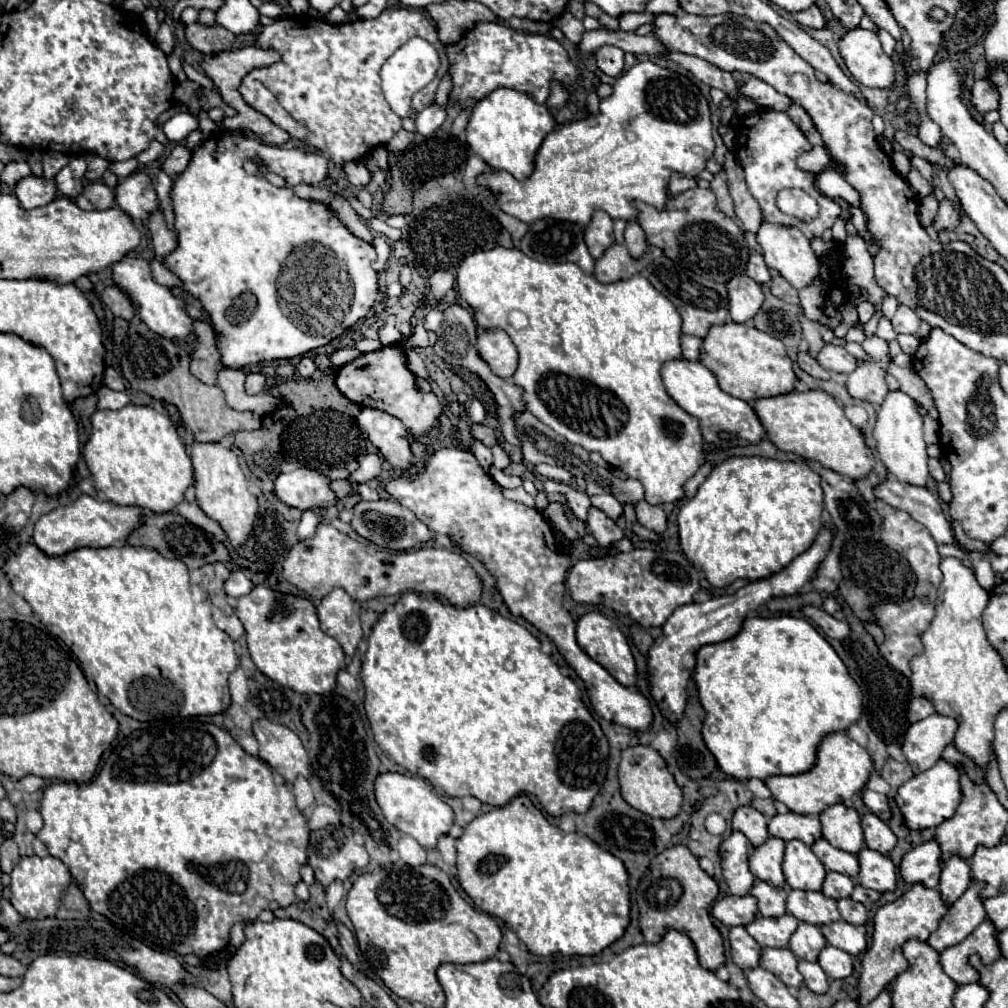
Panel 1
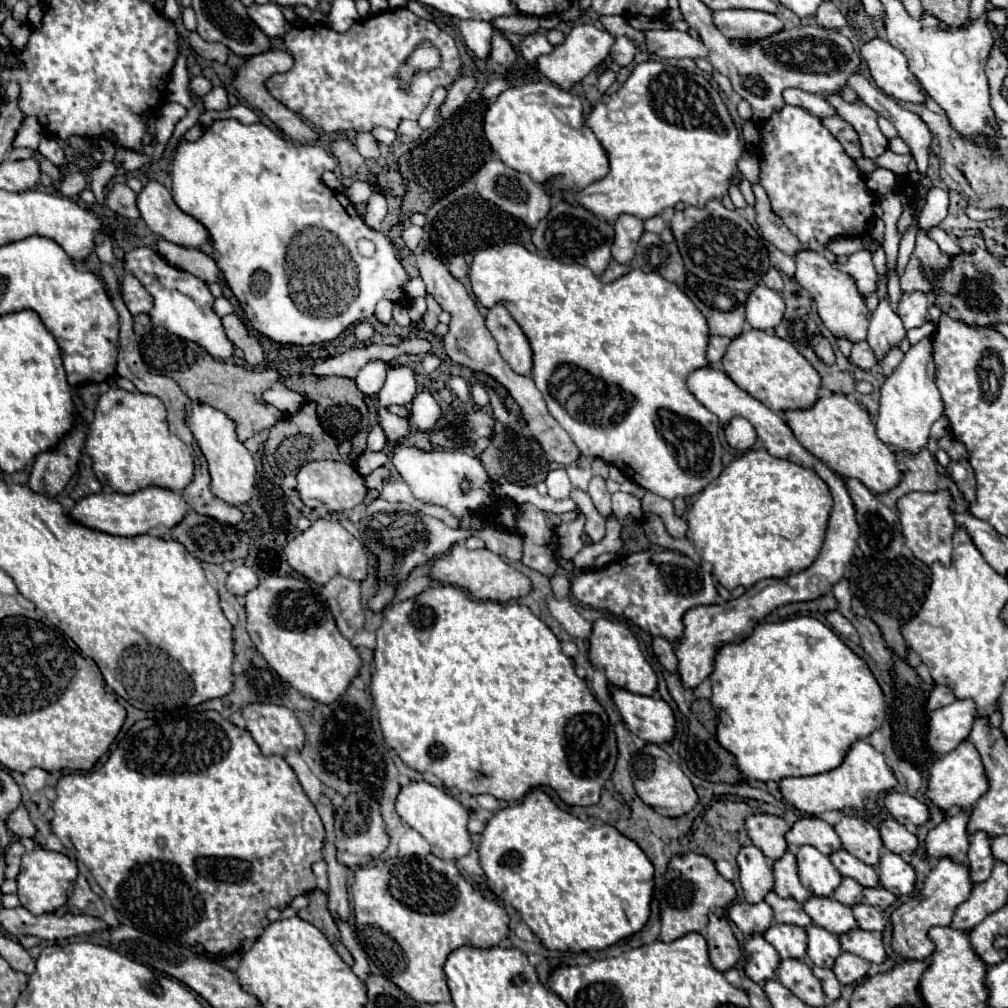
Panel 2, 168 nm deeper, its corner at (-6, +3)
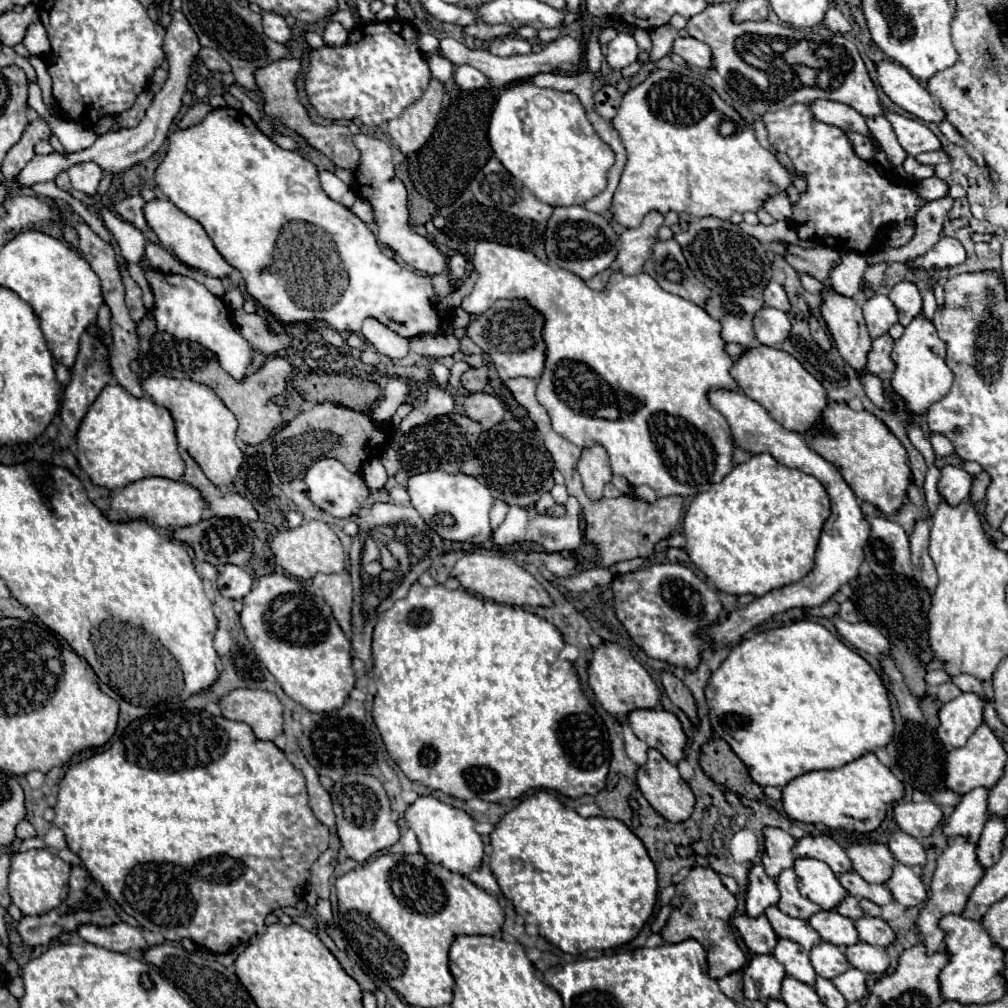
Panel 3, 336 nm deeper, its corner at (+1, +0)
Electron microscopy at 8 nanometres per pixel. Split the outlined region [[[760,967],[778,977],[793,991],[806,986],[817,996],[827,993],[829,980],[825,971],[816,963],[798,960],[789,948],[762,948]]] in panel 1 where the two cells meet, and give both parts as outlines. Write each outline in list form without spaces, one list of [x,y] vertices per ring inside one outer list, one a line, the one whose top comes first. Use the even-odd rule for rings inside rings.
[[[762,948],[760,967],[773,973],[795,992],[805,986],[803,975],[798,970],[798,959],[789,948]]]
[[[798,960],[798,970],[805,980],[805,986],[817,996],[827,993],[829,990],[829,980],[825,971],[816,963]]]

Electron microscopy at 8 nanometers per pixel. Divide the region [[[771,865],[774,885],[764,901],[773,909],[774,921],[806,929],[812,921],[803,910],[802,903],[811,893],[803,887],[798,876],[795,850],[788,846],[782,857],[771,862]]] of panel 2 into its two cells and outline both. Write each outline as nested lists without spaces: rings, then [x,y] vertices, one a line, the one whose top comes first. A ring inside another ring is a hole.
[[[788,846],[781,858],[771,862],[771,865],[774,876],[772,891],[780,898],[793,898],[796,902],[803,903],[811,896],[800,881],[796,853],[791,846]]]
[[[769,891],[764,901],[773,909],[774,921],[777,923],[802,926],[804,929],[812,923],[803,910],[802,903],[793,898],[780,898],[774,891]]]

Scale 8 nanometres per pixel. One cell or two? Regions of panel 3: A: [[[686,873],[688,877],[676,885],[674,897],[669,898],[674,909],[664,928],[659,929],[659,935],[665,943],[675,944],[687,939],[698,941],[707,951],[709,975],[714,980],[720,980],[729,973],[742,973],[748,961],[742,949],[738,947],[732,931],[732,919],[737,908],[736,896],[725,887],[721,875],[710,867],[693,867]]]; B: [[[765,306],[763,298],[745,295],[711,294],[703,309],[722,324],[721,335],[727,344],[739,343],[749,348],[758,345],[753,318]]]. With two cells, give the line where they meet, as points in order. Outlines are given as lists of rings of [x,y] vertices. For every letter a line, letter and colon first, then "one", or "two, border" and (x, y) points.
A: one
B: one

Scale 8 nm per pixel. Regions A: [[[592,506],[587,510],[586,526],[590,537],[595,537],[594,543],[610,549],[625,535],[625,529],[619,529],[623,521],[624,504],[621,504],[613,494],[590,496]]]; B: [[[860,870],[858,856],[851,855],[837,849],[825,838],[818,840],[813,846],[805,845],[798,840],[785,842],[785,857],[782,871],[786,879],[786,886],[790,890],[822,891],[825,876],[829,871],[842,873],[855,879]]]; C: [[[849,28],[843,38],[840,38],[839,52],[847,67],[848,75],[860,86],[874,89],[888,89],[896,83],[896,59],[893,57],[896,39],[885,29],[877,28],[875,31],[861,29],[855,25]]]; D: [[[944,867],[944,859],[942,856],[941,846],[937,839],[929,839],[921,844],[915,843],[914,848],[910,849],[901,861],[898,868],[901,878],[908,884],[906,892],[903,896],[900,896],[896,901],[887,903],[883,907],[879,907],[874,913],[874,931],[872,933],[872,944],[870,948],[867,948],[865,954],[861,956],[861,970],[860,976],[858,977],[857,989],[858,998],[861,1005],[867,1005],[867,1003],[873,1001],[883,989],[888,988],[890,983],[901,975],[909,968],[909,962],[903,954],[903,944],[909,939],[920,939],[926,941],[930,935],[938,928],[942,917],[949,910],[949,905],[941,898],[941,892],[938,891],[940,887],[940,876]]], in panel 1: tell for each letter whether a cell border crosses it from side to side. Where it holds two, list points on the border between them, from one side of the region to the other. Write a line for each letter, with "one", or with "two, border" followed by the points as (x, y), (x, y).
A: two, border (592, 506), (600, 508), (618, 522)
B: two, border (811, 846), (812, 852), (828, 871)
C: two, border (875, 31), (882, 48), (892, 55)
D: two, border (908, 885), (914, 882), (921, 882), (926, 886), (937, 888)

